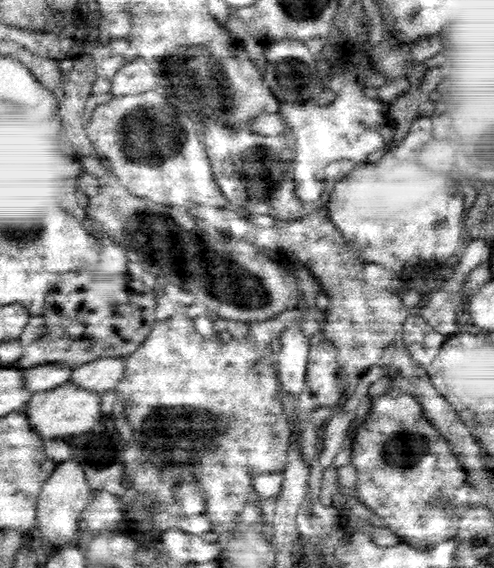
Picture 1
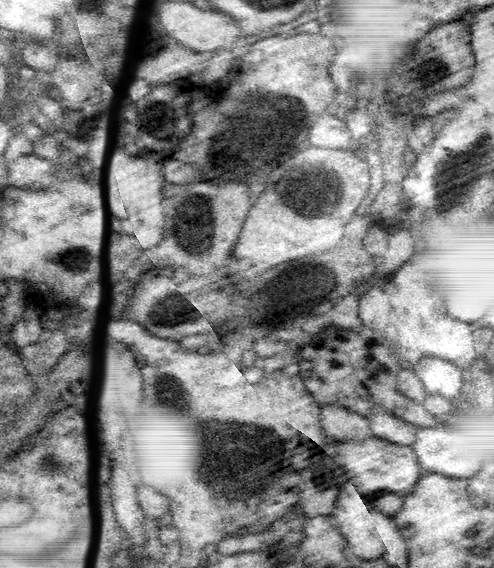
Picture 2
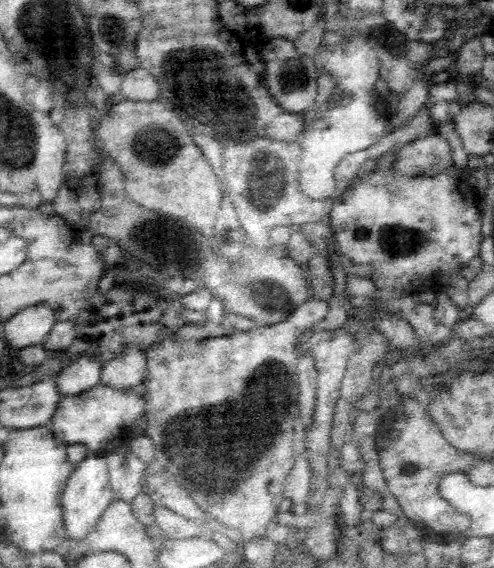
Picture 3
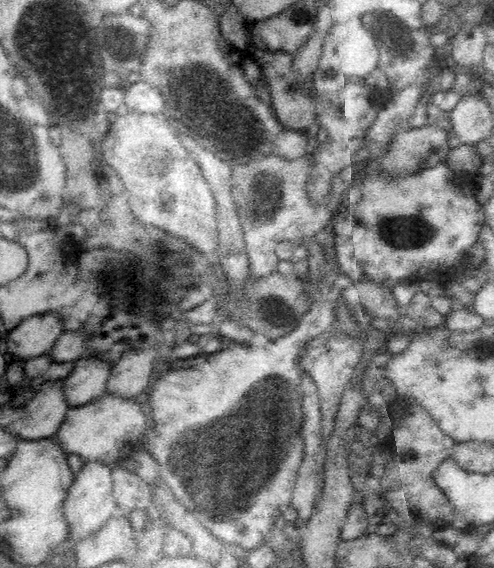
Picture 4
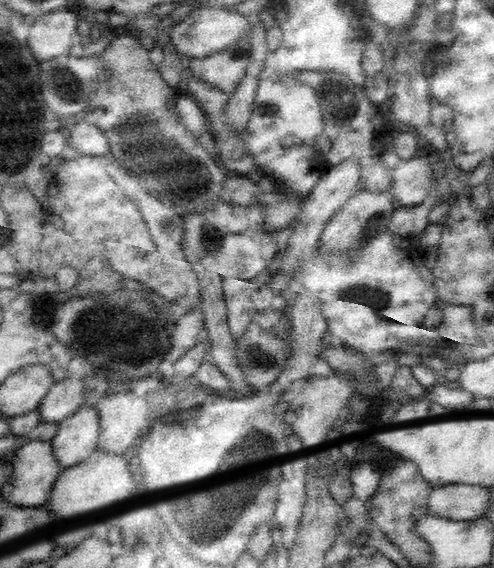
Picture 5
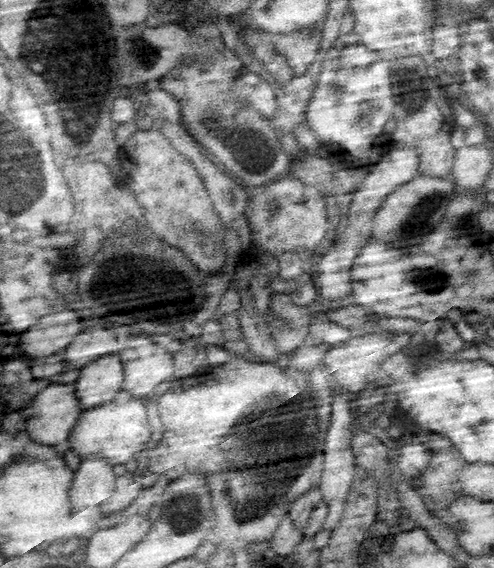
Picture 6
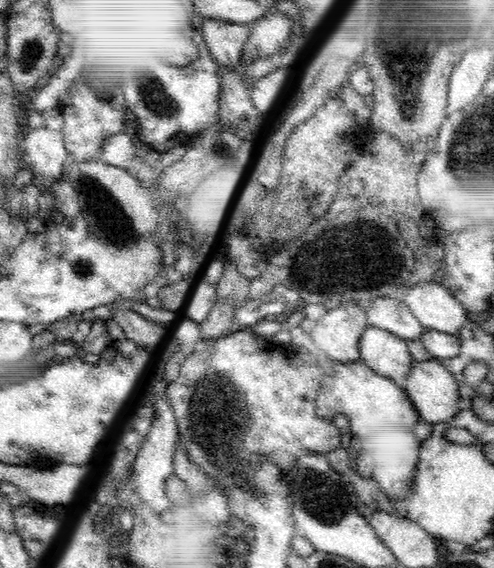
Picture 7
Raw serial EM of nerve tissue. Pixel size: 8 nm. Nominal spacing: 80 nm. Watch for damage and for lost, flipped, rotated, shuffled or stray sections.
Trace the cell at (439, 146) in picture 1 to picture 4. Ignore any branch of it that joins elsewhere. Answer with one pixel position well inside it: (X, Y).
(420, 148)

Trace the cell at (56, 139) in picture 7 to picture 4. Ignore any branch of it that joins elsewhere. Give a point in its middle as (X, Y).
(471, 119)

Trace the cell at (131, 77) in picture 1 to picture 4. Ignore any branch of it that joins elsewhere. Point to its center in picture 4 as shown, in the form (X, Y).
(142, 99)

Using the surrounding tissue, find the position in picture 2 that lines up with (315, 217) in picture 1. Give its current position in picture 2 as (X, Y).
(119, 231)

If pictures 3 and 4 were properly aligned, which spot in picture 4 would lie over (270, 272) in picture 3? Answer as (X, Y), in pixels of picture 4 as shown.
(272, 285)

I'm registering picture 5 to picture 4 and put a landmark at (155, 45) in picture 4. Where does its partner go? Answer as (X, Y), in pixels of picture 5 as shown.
(94, 84)

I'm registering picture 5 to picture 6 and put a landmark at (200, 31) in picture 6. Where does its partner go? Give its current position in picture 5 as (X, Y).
(126, 61)

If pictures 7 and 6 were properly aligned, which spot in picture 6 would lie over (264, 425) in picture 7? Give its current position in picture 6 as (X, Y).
(241, 440)

